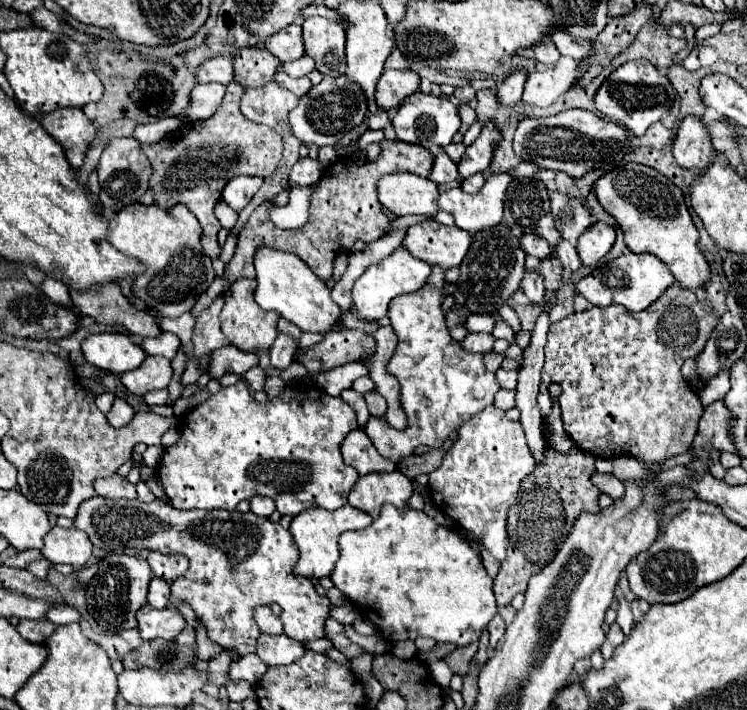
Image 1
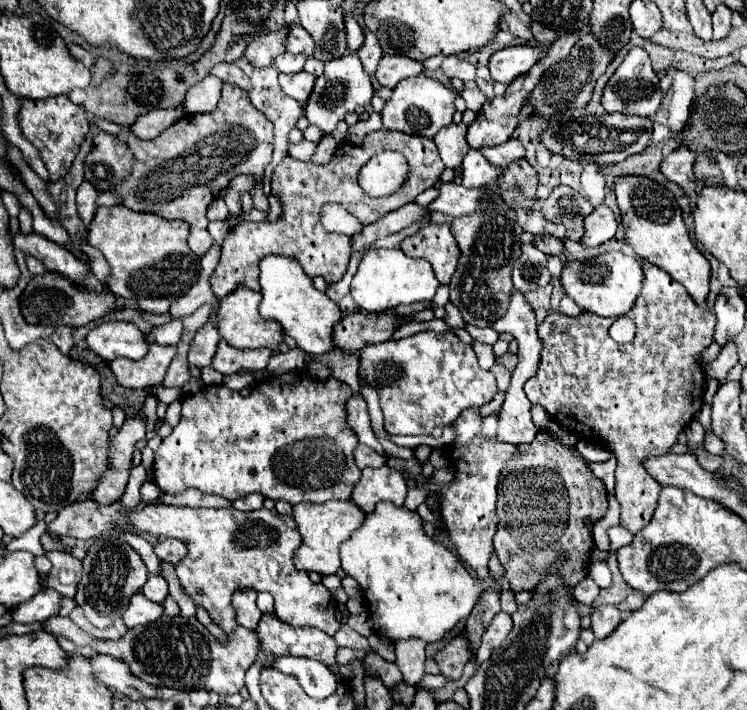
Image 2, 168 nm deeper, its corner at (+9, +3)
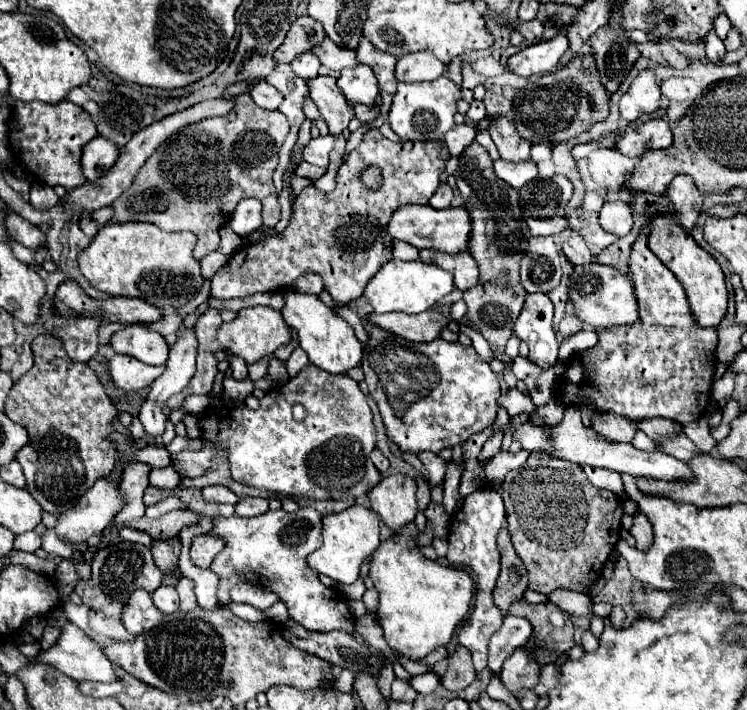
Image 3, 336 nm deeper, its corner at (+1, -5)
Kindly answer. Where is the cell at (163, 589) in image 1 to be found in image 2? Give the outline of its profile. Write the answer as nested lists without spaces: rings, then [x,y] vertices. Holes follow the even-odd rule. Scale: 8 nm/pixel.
[[[150,576],[148,582],[142,588],[142,594],[152,600],[152,602],[164,602],[164,598],[168,596],[168,582],[160,576]]]

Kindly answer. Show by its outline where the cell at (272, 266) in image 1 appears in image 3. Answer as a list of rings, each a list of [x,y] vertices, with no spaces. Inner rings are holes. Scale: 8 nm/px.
[[[288,292],[284,294],[284,300],[286,300],[286,306],[282,310],[284,322],[296,330],[298,342],[314,366],[330,374],[346,374],[350,368],[360,366],[360,360],[364,354],[362,342],[356,338],[354,330],[344,318],[340,318],[330,306],[322,304],[318,296]]]

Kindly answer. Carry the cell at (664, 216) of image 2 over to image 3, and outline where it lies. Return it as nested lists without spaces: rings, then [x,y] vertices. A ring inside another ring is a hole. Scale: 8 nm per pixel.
[[[650,214],[648,220],[650,220],[648,246],[664,262],[664,266],[674,272],[674,276],[682,284],[696,324],[704,328],[718,326],[728,310],[728,288],[724,282],[722,268],[706,250],[702,250],[694,242],[690,232],[680,228],[680,220],[676,220],[672,214]]]

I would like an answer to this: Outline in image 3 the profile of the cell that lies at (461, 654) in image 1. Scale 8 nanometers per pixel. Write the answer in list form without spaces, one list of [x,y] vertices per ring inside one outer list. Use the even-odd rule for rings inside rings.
[[[458,646],[456,652],[450,656],[446,674],[442,676],[444,688],[448,688],[452,692],[460,692],[474,682],[474,676],[476,676],[476,670],[472,666],[470,652],[464,646]]]

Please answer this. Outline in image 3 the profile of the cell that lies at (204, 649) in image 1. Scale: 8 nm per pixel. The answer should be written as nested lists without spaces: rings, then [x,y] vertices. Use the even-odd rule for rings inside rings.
[[[168,538],[168,540],[154,540],[152,542],[152,554],[156,564],[162,568],[164,574],[168,574],[176,564],[180,556],[180,540]]]

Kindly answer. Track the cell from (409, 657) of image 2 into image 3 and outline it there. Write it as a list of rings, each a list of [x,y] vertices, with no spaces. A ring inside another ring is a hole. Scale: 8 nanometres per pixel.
[[[340,670],[338,676],[336,676],[336,688],[338,688],[338,692],[350,694],[350,692],[352,692],[352,680],[354,680],[354,674],[352,674],[352,671]]]

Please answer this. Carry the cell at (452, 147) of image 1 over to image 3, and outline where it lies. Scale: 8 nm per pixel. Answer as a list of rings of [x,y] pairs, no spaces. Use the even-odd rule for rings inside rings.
[[[460,124],[460,126],[454,126],[452,130],[446,132],[444,136],[444,142],[446,146],[450,148],[450,154],[452,156],[460,156],[460,152],[464,152],[464,148],[476,138],[476,128],[468,126],[468,124]]]

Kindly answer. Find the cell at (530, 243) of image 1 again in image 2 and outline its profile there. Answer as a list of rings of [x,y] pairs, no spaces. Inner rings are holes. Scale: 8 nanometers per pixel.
[[[534,236],[532,238],[532,244],[538,248],[538,250],[542,250],[544,254],[562,254],[562,242],[560,240],[556,240],[556,238],[552,238],[552,236]]]

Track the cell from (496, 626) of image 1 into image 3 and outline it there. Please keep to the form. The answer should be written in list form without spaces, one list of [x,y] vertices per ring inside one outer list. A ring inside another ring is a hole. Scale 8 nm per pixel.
[[[504,616],[502,628],[490,638],[488,668],[494,672],[502,670],[504,660],[532,636],[532,624],[522,616]]]

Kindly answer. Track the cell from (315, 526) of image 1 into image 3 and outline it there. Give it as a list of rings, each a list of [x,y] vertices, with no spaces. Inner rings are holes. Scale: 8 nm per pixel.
[[[350,506],[344,512],[324,516],[324,544],[308,556],[308,564],[318,574],[326,574],[340,584],[352,584],[360,578],[362,562],[380,546],[380,518],[364,506]]]

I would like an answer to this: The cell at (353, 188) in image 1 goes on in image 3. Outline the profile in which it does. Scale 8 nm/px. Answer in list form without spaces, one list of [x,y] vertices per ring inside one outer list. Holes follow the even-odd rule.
[[[376,128],[368,130],[364,134],[362,142],[358,144],[358,148],[354,148],[350,152],[348,162],[338,168],[336,188],[332,192],[322,192],[314,186],[304,188],[296,196],[292,218],[290,218],[286,230],[278,236],[268,236],[264,240],[264,244],[256,242],[256,244],[250,244],[248,250],[242,248],[240,252],[236,252],[230,258],[228,266],[214,274],[212,296],[226,300],[226,298],[246,298],[246,296],[258,294],[258,292],[278,292],[278,290],[286,288],[288,284],[292,284],[298,276],[314,272],[314,274],[322,276],[324,290],[330,292],[334,302],[350,304],[352,300],[362,296],[368,280],[376,274],[376,270],[392,260],[392,236],[388,232],[388,222],[390,222],[390,216],[394,214],[394,210],[398,210],[400,206],[406,206],[406,204],[428,204],[428,200],[434,196],[434,192],[440,184],[440,174],[444,172],[448,158],[450,158],[448,146],[444,146],[444,142],[440,142],[440,140],[396,144],[396,142],[390,142],[388,138],[384,138],[380,134],[380,130],[376,130]],[[370,164],[376,164],[382,168],[384,186],[378,192],[370,192],[360,182],[360,172]]]

